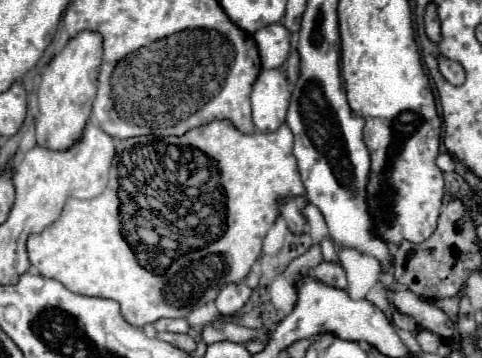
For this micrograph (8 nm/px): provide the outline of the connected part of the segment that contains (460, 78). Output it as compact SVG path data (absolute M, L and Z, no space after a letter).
M444 56L438 57L438 68L444 78L455 86L462 85L466 80L466 73L463 67Z

